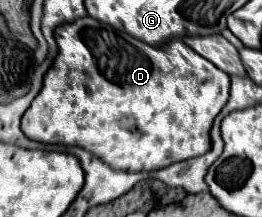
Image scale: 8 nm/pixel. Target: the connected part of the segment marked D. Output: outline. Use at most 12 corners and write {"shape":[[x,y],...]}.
{"shape":[[56,27],[26,137],[120,171],[210,149],[230,77],[180,39]]}

